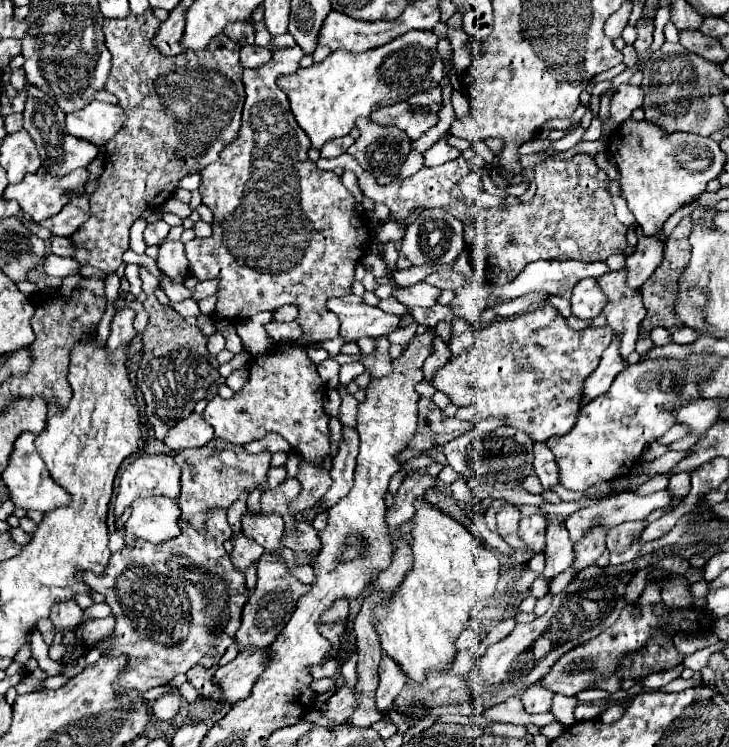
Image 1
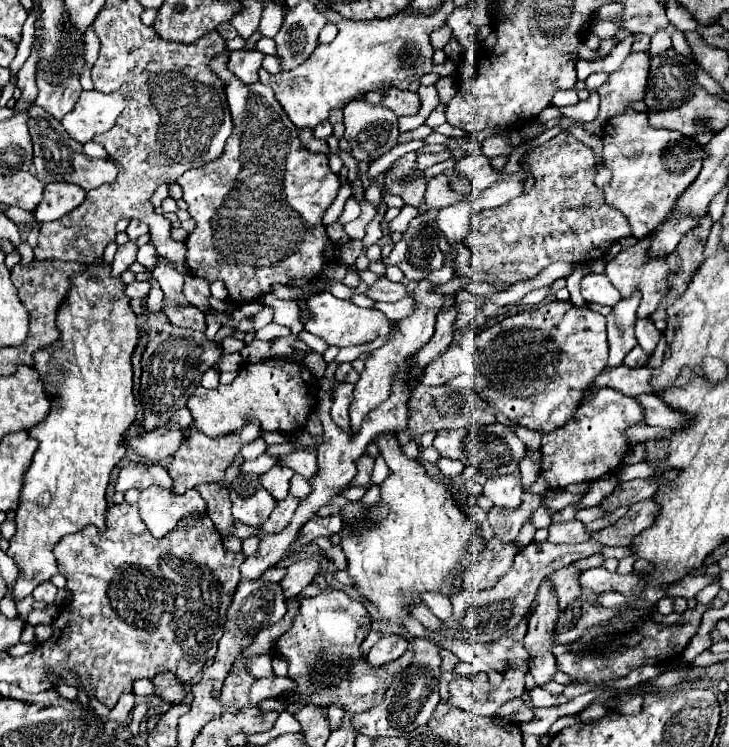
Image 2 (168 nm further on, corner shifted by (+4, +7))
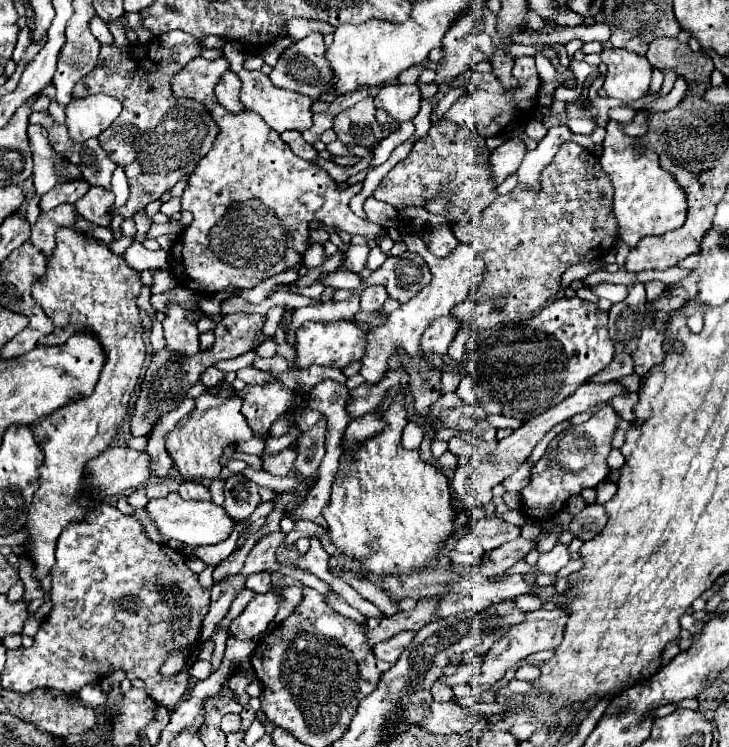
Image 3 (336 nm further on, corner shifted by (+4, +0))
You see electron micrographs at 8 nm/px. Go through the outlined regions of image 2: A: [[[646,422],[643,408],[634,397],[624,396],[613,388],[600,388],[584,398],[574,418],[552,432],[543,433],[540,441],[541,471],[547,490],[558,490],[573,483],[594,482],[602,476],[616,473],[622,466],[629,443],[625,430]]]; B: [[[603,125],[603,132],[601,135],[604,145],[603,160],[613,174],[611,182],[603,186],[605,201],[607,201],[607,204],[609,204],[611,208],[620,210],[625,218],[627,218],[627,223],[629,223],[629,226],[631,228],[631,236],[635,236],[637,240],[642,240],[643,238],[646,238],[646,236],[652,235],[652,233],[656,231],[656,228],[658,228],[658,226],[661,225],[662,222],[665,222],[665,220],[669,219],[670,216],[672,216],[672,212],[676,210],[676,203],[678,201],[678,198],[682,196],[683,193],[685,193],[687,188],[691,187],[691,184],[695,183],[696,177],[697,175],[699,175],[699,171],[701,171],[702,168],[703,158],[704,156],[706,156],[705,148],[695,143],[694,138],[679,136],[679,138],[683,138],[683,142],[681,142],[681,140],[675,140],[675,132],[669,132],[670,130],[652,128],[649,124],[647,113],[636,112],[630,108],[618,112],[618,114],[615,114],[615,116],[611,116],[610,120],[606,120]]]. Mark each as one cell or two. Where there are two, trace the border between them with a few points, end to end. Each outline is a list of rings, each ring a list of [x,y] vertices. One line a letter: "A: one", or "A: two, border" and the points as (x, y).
A: one
B: one

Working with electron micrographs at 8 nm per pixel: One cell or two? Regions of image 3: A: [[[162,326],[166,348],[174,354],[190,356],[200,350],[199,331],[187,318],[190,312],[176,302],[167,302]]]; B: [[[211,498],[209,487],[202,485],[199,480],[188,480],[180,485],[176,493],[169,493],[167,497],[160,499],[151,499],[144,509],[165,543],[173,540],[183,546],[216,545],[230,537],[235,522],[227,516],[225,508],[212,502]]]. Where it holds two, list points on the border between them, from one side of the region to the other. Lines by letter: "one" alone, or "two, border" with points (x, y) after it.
A: one
B: two, border (177, 492), (186, 498), (211, 501)

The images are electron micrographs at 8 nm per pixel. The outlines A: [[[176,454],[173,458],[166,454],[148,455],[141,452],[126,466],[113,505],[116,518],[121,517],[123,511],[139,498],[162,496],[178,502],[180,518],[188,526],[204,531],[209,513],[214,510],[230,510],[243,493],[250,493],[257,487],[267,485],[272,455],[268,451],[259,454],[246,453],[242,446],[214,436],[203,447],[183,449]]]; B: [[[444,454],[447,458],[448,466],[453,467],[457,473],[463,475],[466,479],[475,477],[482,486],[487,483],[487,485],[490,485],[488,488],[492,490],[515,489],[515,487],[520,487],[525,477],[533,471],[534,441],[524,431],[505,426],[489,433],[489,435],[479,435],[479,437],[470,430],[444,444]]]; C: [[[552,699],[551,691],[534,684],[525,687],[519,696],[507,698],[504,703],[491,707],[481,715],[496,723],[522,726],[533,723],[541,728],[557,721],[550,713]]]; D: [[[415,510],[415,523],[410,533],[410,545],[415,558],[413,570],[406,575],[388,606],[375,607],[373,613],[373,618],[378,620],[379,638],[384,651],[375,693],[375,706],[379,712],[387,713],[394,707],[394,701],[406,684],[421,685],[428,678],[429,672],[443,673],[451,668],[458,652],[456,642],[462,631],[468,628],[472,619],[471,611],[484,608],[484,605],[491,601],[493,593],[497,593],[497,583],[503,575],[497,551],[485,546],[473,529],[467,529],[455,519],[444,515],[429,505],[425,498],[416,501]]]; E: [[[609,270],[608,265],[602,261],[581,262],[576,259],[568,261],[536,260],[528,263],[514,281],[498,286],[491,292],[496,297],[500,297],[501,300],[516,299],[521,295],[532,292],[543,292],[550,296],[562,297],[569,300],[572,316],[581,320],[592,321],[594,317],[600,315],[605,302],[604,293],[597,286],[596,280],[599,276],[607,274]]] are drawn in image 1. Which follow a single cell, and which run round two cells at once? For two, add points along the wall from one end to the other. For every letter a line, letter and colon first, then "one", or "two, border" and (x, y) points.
A: two, border (174, 458), (173, 460), (180, 468), (181, 489), (177, 500)
B: one
C: two, border (519, 696), (523, 708), (528, 713), (549, 712)
D: two, border (384, 653), (398, 665), (406, 676), (408, 683)
E: two, border (596, 279), (592, 277), (582, 278), (571, 289), (570, 297), (567, 299)

